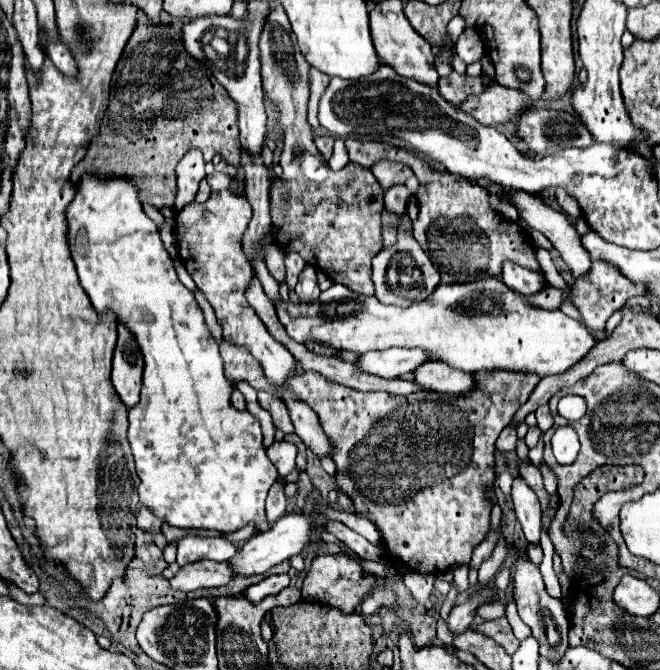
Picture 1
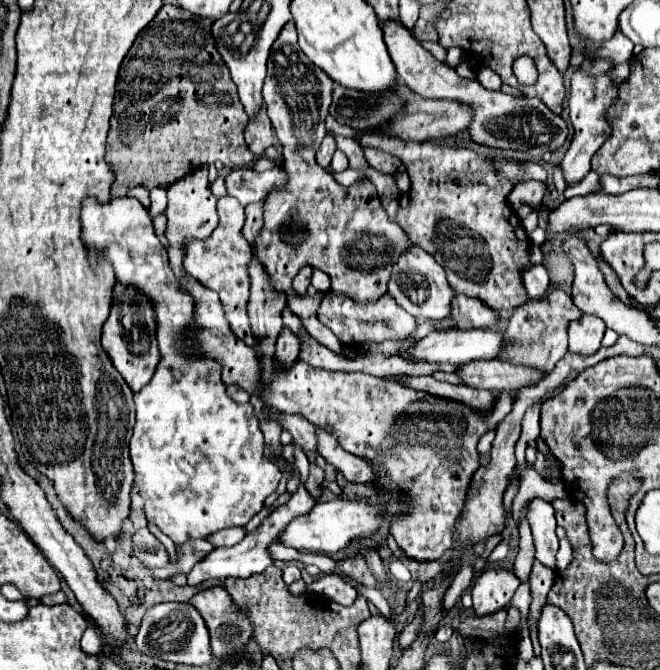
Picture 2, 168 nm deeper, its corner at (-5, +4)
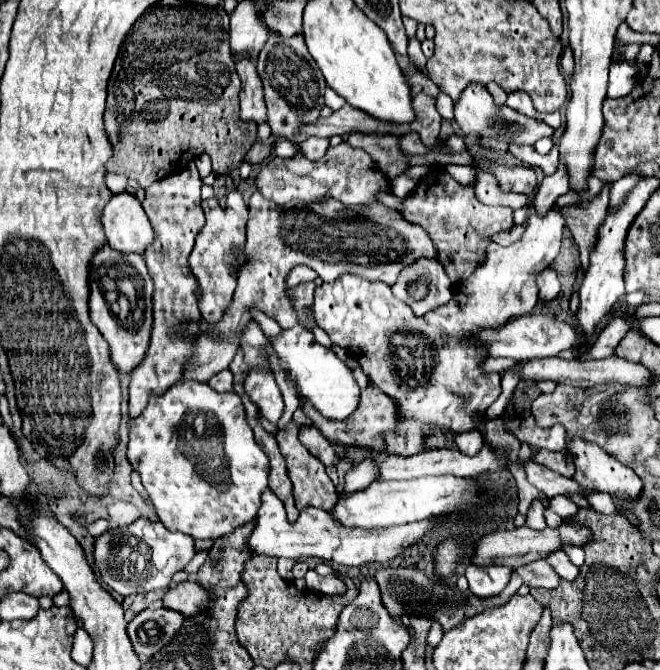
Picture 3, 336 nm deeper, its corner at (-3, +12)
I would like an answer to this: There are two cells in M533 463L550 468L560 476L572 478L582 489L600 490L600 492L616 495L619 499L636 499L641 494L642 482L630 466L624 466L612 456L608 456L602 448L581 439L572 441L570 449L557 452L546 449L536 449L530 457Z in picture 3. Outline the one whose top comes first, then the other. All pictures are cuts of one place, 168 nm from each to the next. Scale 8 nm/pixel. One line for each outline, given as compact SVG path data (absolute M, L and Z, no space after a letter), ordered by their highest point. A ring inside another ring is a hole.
M581 439L572 441L568 452L574 458L575 473L572 477L582 489L600 490L600 492L616 495L619 499L636 499L641 494L642 482L630 466L624 466L612 456L608 456L602 448Z
M536 449L530 457L533 463L550 468L560 476L572 478L575 473L574 458L568 450L563 452L548 451L546 449Z

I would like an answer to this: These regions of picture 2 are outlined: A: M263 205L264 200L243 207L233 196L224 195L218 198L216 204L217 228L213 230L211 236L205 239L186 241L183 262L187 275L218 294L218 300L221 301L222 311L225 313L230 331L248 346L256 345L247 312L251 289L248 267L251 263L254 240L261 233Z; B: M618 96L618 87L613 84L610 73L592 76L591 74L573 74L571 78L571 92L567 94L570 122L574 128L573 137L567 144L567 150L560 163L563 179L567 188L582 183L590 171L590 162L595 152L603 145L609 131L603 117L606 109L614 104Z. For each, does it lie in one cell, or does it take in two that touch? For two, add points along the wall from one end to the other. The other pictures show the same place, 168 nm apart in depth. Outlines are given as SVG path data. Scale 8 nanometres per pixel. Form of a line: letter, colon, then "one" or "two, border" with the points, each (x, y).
A: two, border (245, 207), (241, 231), (252, 245)
B: one

